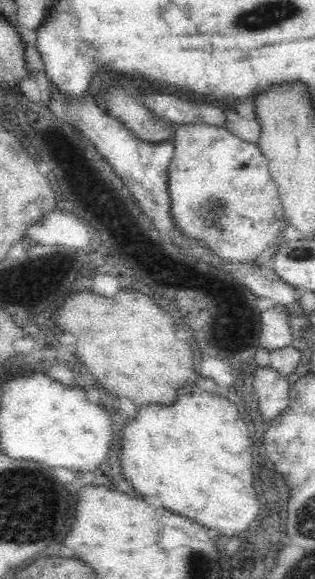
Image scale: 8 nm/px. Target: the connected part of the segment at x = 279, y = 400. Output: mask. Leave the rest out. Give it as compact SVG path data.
M269 365L257 369L252 386L264 422L274 420L287 407L290 384L288 378L278 375Z

